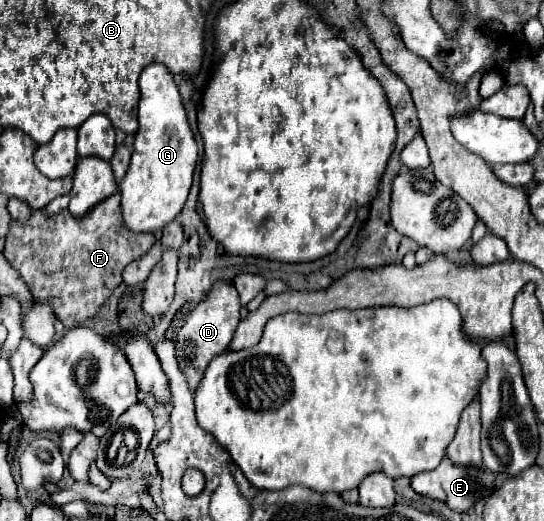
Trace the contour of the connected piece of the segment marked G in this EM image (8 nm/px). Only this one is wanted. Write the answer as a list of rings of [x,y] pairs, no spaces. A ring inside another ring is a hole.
[[[147,65],[139,77],[139,91],[139,129],[135,133],[129,169],[119,181],[121,217],[125,229],[131,233],[155,233],[173,221],[185,205],[197,163],[197,143],[189,129],[173,75],[165,65]]]

